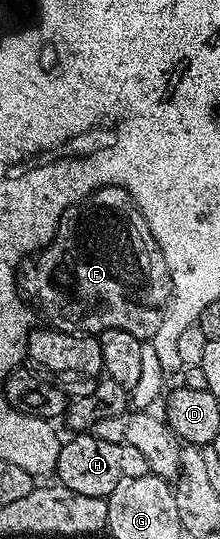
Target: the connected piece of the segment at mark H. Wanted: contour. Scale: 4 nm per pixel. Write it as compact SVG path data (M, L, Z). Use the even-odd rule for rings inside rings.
M78 434L61 445L58 450L57 483L61 487L85 496L109 497L112 490L120 482L128 478L140 478L147 475L148 469L144 454L132 446L124 446L116 442L104 442L93 434Z

